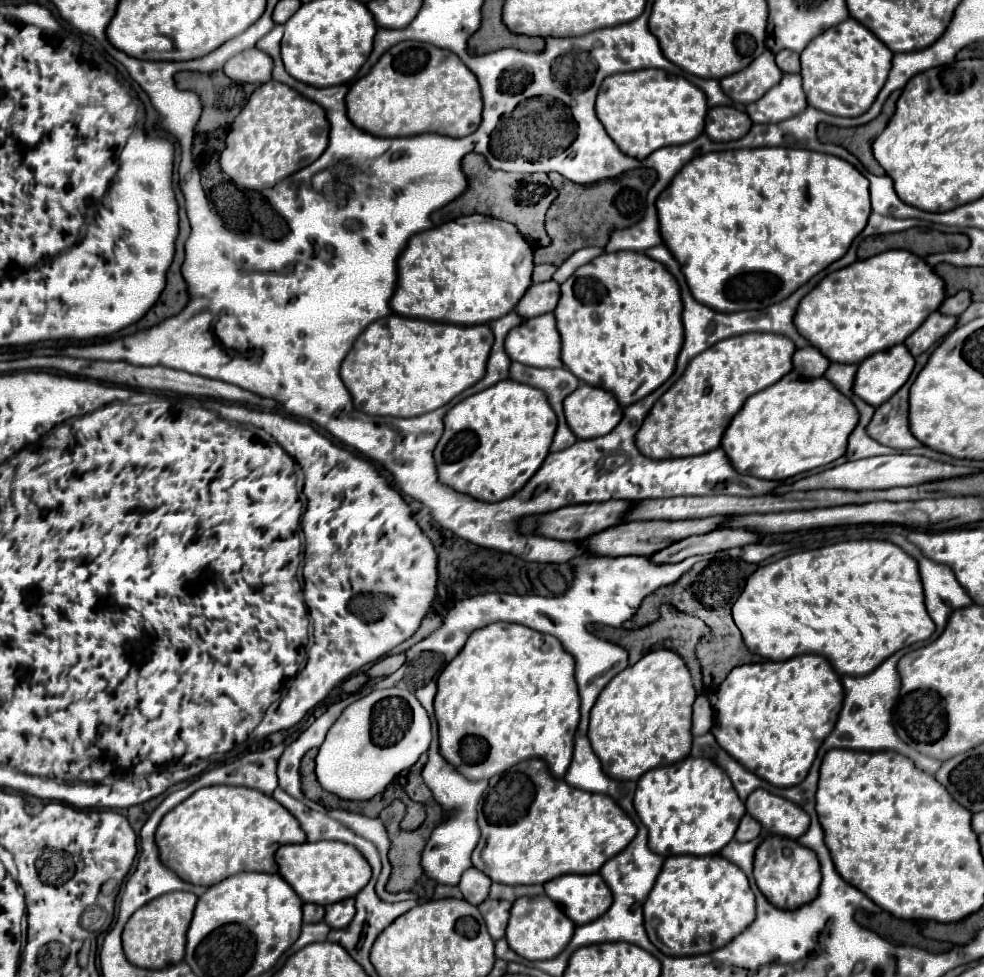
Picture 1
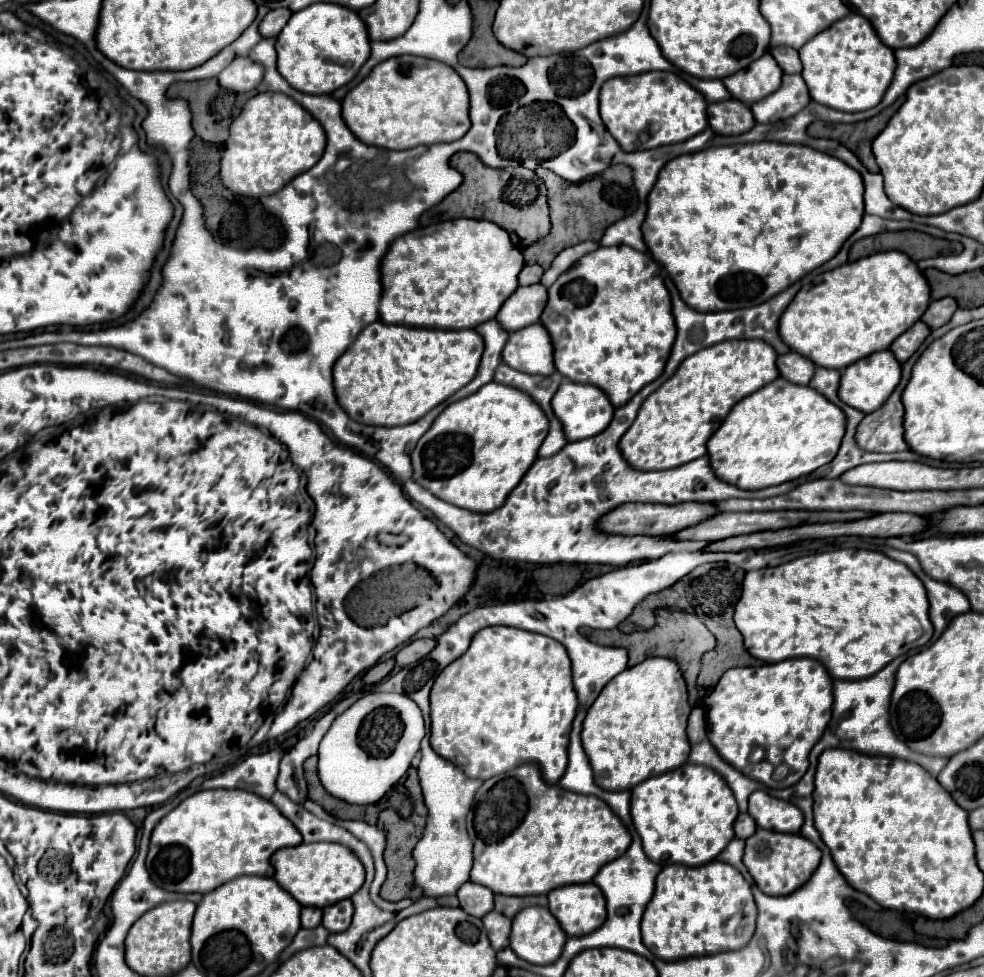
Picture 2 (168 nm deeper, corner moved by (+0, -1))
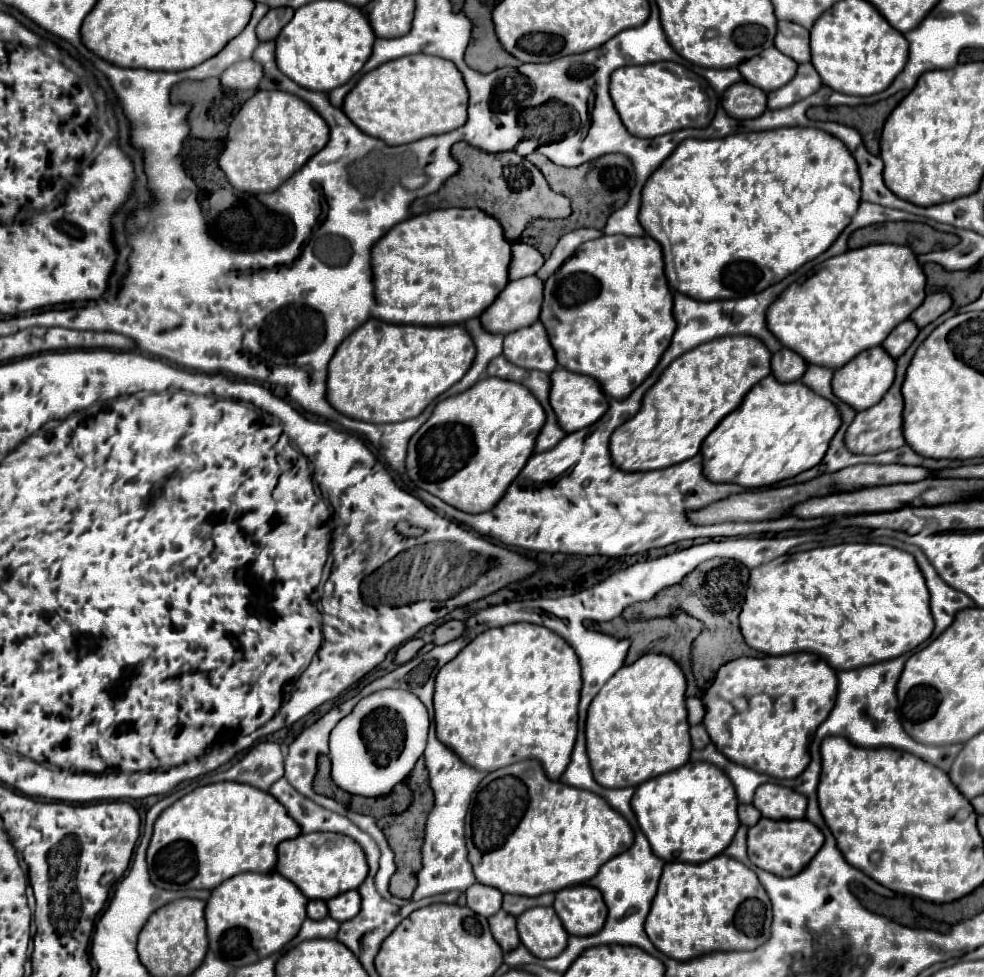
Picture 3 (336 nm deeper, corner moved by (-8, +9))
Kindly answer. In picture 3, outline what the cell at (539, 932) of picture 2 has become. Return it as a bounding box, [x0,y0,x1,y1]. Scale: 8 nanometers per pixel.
[518,906,568,960]

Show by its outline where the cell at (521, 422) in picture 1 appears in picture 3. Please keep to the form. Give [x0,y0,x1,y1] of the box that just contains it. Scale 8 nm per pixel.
[406,378,544,512]

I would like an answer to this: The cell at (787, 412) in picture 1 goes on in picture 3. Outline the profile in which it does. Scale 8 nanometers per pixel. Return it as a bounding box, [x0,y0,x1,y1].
[700,376,840,488]

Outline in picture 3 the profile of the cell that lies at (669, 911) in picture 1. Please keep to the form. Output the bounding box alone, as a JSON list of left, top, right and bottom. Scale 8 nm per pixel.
[646,854,770,960]

